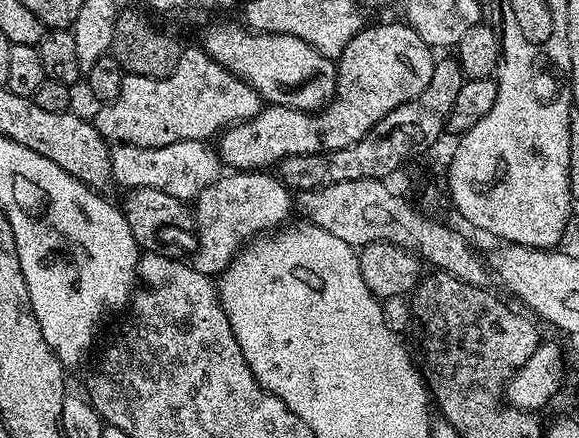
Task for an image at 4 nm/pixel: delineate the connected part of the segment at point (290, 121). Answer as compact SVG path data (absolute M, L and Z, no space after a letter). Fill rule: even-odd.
M399 22L376 23L373 27L365 25L346 45L346 49L342 49L336 63L336 94L327 107L313 113L282 105L264 105L253 119L224 128L218 136L221 164L236 171L272 169L280 160L287 159L290 155L321 155L334 149L346 149L366 137L366 133L370 133L370 129L374 129L374 125L378 125L378 121L382 121L386 113L418 97L418 93L422 93L422 89L430 85L430 73L434 73L436 64L434 51L426 45L426 41L422 41L422 37L418 37L418 33L407 22Z

